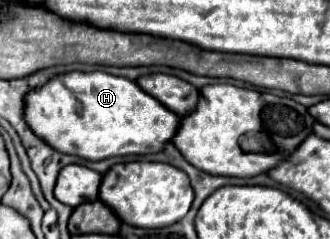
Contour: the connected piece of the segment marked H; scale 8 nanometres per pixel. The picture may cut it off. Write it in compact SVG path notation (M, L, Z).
M73 71L53 77L27 95L25 121L53 149L101 161L117 155L159 153L175 137L181 119L131 79L101 71Z

